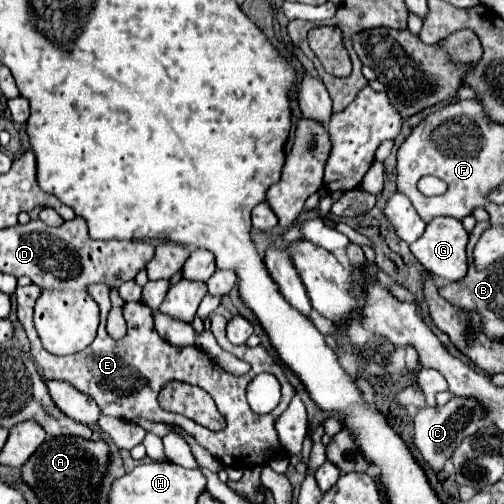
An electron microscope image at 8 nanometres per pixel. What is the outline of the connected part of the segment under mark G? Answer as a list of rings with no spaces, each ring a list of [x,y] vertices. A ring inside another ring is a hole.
[[[439,216],[435,220],[431,220],[423,232],[423,236],[419,240],[415,240],[411,244],[411,252],[415,254],[415,258],[435,276],[441,276],[449,282],[461,280],[467,274],[467,232],[461,224],[461,220],[451,218],[451,216]]]

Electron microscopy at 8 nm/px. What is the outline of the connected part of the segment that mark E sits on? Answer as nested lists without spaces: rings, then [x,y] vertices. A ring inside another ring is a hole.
[[[35,284],[29,286],[19,286],[15,296],[17,296],[17,316],[29,336],[31,342],[31,354],[35,364],[41,368],[43,378],[47,380],[67,380],[69,384],[73,384],[77,390],[85,392],[87,396],[95,398],[95,402],[101,408],[101,414],[107,416],[117,416],[123,420],[131,420],[131,418],[145,418],[151,422],[171,422],[171,424],[179,424],[185,432],[189,432],[203,448],[207,448],[223,466],[231,466],[231,468],[249,468],[249,466],[263,466],[273,454],[279,454],[283,450],[283,446],[279,444],[277,432],[275,432],[275,418],[279,418],[285,408],[289,406],[291,398],[293,398],[293,386],[287,382],[285,372],[281,362],[263,346],[255,346],[255,348],[247,348],[247,346],[229,346],[229,352],[235,354],[237,358],[245,360],[251,364],[251,370],[243,376],[233,376],[229,372],[225,372],[221,366],[217,366],[213,360],[207,358],[207,354],[203,350],[199,350],[197,346],[173,346],[167,344],[153,326],[153,310],[143,304],[143,302],[127,302],[123,306],[123,316],[127,322],[127,334],[121,340],[111,340],[111,336],[105,330],[105,318],[107,318],[107,310],[111,308],[109,302],[109,286],[107,284],[91,284],[89,294],[93,300],[97,300],[99,310],[101,310],[101,324],[99,324],[99,332],[95,342],[79,352],[79,354],[71,354],[71,356],[55,356],[51,352],[47,352],[33,328],[33,306],[35,300],[41,296],[41,288],[37,288]],[[261,372],[269,372],[273,374],[279,382],[281,382],[281,402],[279,406],[273,410],[273,414],[267,416],[259,416],[253,414],[251,408],[247,406],[245,400],[245,388],[251,382],[253,376],[261,374]],[[167,382],[185,382],[191,386],[199,386],[203,390],[207,390],[219,412],[225,416],[225,428],[219,432],[213,432],[205,426],[199,426],[197,422],[185,418],[185,416],[177,416],[173,412],[167,412],[159,406],[157,396],[159,390],[167,384]]]

